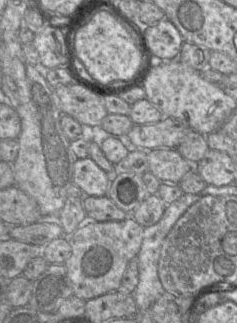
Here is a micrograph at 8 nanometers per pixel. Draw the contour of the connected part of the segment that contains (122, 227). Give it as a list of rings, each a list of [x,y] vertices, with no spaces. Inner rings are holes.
[[[131,216],[121,221],[87,220],[70,236],[71,253],[64,262],[72,294],[83,300],[116,291],[130,260],[135,258],[143,240],[144,228]]]

